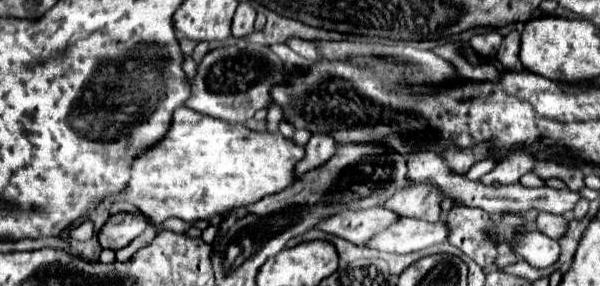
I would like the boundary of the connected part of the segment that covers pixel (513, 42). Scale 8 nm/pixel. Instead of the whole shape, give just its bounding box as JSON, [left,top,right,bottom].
[497,31,519,69]

